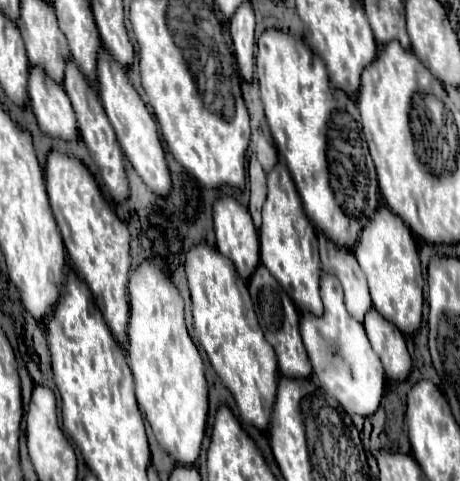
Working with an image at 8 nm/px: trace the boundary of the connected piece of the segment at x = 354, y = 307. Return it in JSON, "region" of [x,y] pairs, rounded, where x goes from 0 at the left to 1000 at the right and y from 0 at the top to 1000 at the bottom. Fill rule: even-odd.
{"region":[[[693,486],[693,524],[698,553],[707,565],[728,565],[750,603],[750,636],[767,661],[789,669],[789,657],[807,640],[807,611],[798,603],[798,578],[780,561],[772,532],[763,520],[737,520],[728,503],[711,503],[702,486]]]}

